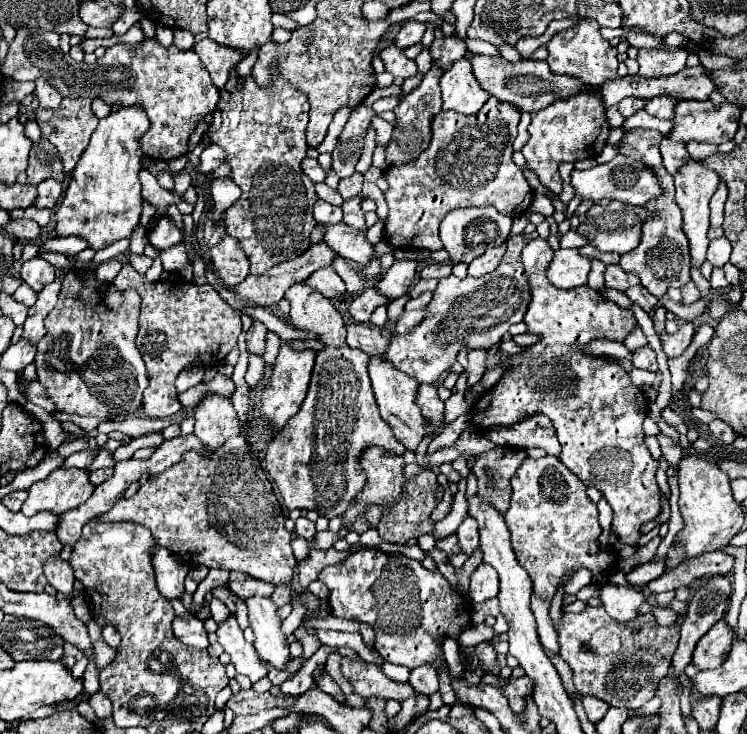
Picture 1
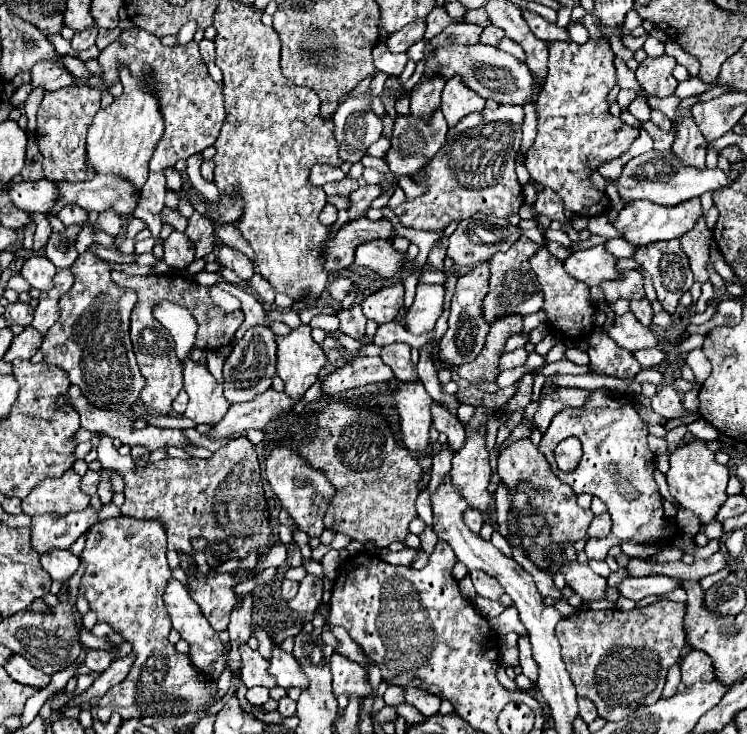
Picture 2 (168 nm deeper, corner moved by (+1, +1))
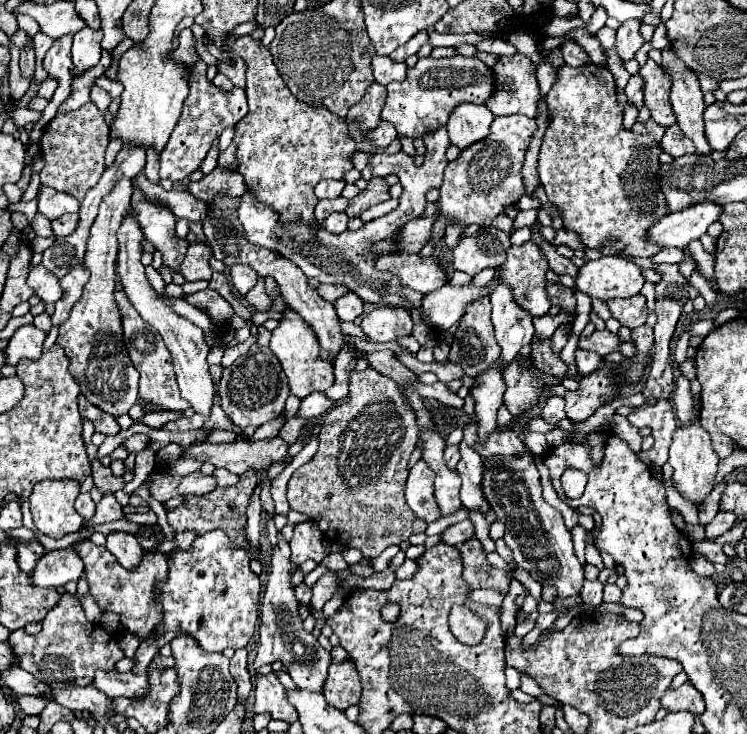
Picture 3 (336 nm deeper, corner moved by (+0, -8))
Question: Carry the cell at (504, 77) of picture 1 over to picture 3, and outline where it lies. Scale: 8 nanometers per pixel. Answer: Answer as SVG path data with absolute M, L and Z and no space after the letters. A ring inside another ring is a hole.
M454 55L450 59L434 59L434 57L426 57L420 59L412 69L408 69L406 79L402 83L390 83L388 89L388 97L386 97L386 105L382 109L382 121L388 121L396 127L398 137L410 137L410 139L422 139L426 133L432 133L440 127L444 127L448 123L448 117L452 113L452 109L460 103L484 103L492 91L494 91L494 77L492 77L492 69L488 65L484 65L480 59L476 57L460 57Z

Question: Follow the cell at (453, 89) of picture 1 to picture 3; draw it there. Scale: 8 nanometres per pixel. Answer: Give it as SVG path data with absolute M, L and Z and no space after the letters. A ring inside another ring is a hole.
M458 105L448 121L448 135L452 145L456 145L458 149L466 149L476 141L482 141L484 137L488 137L492 121L494 115L488 113L484 105Z

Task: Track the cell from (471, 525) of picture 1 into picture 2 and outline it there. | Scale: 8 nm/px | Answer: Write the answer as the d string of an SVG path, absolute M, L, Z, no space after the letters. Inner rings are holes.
M467 508L467 510L463 512L463 520L465 520L465 524L467 524L467 528L469 528L471 532L479 534L479 530L481 530L481 526L483 526L483 516L481 516L479 510Z

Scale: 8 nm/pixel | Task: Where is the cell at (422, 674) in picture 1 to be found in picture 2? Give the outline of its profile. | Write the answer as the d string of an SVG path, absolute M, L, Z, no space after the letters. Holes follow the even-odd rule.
M407 688L405 690L405 700L413 704L423 716L433 716L439 712L441 698L431 696L431 692L423 692L423 688Z

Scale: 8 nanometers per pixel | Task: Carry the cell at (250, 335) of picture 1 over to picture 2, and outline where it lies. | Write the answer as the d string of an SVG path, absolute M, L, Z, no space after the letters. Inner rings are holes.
M253 326L245 332L245 336L233 346L225 366L223 366L223 376L225 376L225 398L229 402L247 402L255 394L265 392L271 386L271 378L275 374L275 334L267 326Z

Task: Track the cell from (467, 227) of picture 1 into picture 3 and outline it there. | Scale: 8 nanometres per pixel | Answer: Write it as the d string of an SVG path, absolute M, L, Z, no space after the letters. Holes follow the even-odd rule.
M484 227L476 235L462 237L454 247L454 269L468 275L476 275L486 267L498 269L506 259L508 247L508 233L494 227Z

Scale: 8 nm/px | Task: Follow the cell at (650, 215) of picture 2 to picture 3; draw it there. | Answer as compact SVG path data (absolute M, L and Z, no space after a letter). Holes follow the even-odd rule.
M700 203L676 213L668 213L650 227L648 241L664 247L684 249L690 241L700 239L708 227L718 221L720 213L722 207L712 203Z

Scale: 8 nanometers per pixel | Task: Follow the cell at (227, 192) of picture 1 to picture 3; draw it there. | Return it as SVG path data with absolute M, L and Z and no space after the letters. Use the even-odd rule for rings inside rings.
M244 265L230 267L230 281L240 295L246 295L256 285L256 279L258 279L258 273L252 267L244 267Z

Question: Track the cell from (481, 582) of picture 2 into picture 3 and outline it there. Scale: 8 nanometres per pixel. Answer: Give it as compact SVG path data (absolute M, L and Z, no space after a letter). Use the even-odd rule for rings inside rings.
M472 537L460 545L460 555L464 563L462 577L472 589L498 589L508 593L510 589L510 575L504 569L496 569L488 563L482 543Z

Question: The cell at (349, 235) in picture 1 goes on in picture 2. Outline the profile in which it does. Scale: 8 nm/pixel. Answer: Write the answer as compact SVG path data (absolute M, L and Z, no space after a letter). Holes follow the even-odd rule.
M367 240L355 250L355 266L371 268L379 276L391 278L401 270L403 254L395 252L387 240Z

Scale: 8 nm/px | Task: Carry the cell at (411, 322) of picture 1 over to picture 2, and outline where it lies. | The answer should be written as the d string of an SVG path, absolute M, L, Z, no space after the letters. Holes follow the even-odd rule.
M419 284L415 302L411 304L411 308L405 314L407 332L413 332L413 334L431 332L443 310L443 296L445 296L443 286Z

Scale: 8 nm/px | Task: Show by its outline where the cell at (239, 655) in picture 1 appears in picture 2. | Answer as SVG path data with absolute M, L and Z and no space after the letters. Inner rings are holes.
M245 644L243 648L239 648L241 654L241 680L245 682L247 688L253 686L265 686L265 688L273 688L275 678L267 672L267 660L253 648L249 648L249 644Z

